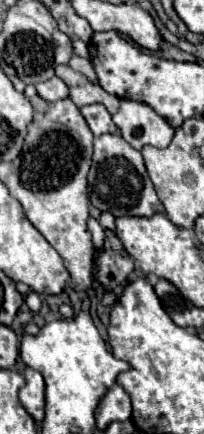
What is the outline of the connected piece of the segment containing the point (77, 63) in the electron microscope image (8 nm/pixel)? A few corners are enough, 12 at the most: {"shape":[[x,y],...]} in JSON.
{"shape":[[72,56],[72,70],[82,72],[92,82],[96,80],[92,62],[88,58]]}

